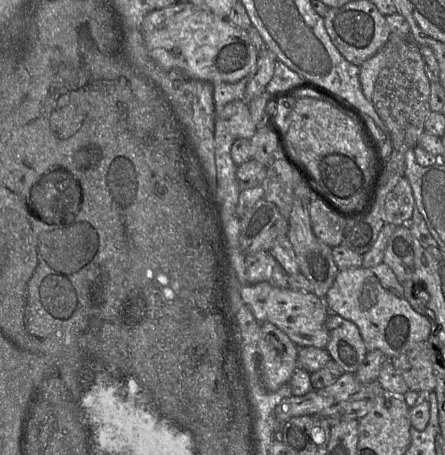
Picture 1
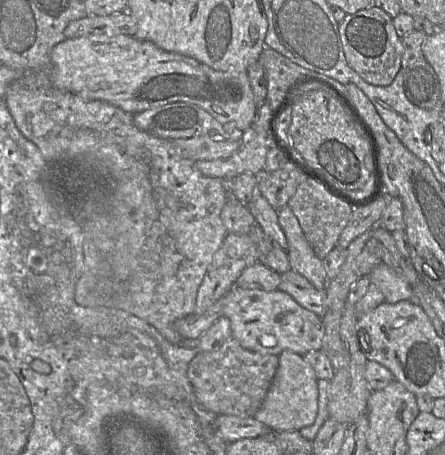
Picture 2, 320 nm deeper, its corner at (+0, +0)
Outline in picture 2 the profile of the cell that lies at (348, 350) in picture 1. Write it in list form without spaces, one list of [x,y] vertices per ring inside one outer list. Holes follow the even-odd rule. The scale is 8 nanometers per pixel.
[[[290,269],[281,274],[278,290],[289,294],[299,305],[322,317],[326,291],[316,289],[305,277]]]

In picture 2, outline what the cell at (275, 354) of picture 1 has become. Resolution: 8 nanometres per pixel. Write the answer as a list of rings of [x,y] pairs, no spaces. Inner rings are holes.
[[[290,350],[278,356],[278,368],[255,418],[266,425],[270,432],[296,430],[311,426],[318,410],[317,376],[302,355]]]

